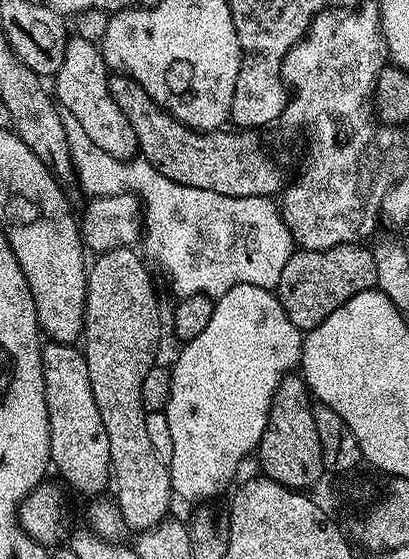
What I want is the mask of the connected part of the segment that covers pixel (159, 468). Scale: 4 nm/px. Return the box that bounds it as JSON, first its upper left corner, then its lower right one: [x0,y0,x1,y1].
[81,247,172,530]

